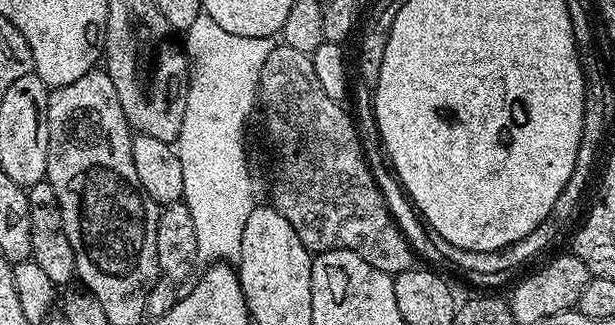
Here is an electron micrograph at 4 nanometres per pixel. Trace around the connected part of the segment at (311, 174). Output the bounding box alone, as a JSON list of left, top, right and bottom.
[257,45,417,277]

